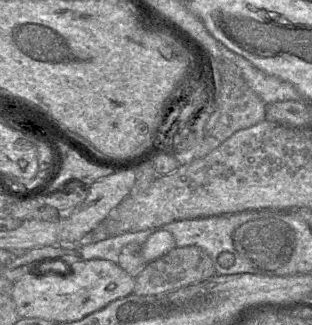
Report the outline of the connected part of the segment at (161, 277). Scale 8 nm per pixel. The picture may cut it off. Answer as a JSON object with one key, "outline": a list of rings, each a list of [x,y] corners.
{"outline":[[[198,246],[175,247],[168,253],[148,263],[135,277],[133,294],[156,295],[201,282],[215,275],[214,264],[207,252]]]}

